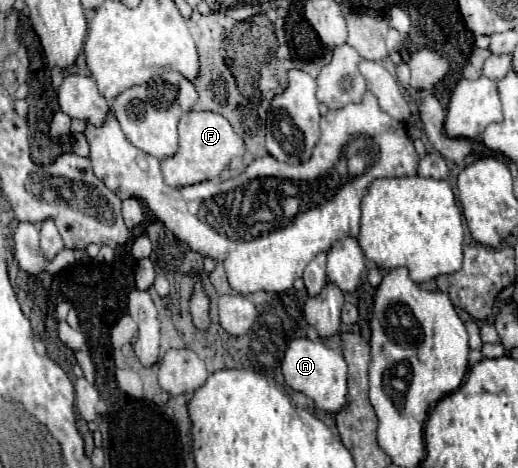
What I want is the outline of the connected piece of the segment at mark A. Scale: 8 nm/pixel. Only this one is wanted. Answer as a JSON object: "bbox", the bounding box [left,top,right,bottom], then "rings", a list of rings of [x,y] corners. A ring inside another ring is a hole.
{"bbox":[282,337,346,413],"rings":[[[308,337],[294,339],[284,355],[282,361],[282,373],[286,379],[286,385],[292,387],[294,391],[304,393],[310,397],[318,409],[326,413],[338,413],[346,405],[346,361],[342,353],[332,351],[320,341],[310,341]]]}

